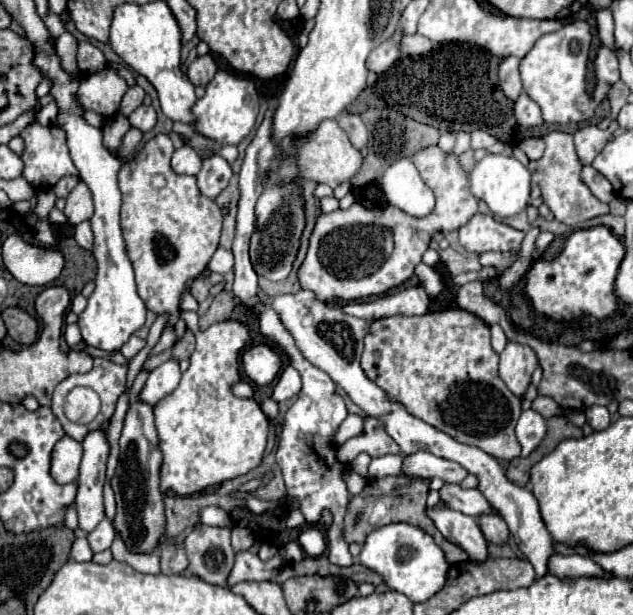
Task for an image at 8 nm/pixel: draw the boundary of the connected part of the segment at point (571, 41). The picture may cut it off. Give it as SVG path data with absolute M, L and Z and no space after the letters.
M577 21L555 33L547 33L537 39L537 43L519 63L523 89L541 107L547 123L581 123L595 115L601 99L585 97L585 73L593 41L591 31L593 29L587 21Z

